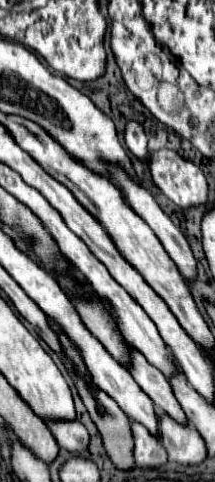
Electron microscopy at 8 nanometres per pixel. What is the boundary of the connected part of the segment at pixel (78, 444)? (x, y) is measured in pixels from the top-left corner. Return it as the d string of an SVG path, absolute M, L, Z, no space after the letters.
M53 419L53 421L45 421L45 425L49 427L49 431L53 431L55 441L61 447L65 447L67 451L77 453L77 451L81 451L81 449L87 447L89 433L87 433L87 429L79 421Z

